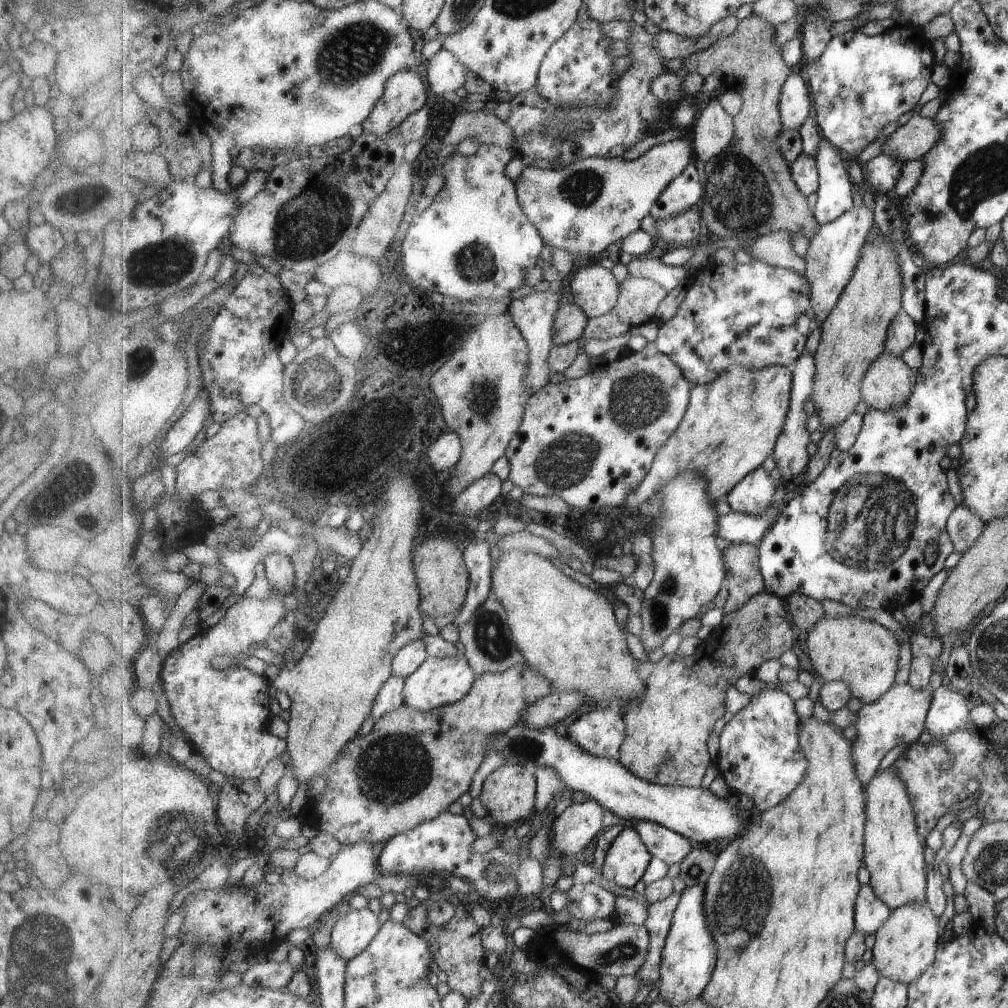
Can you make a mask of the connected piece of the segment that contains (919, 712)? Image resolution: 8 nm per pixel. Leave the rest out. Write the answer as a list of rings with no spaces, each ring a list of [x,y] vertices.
[[[908,682],[894,684],[893,688],[875,704],[864,704],[858,710],[859,720],[855,722],[857,737],[853,742],[853,760],[863,786],[879,774],[879,764],[899,744],[911,745],[918,742],[925,732],[926,718],[933,702],[933,693],[915,690]]]

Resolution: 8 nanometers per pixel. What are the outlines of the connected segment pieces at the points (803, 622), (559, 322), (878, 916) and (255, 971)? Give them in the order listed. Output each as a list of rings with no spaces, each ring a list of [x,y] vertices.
[[[801,592],[791,594],[785,599],[788,617],[796,629],[804,630],[806,633],[812,629],[819,620],[826,617],[826,610],[821,601],[811,598]]]
[[[575,302],[563,304],[555,316],[555,344],[566,345],[583,338],[585,326],[590,319]]]
[[[870,884],[863,885],[858,894],[855,905],[855,928],[867,936],[875,935],[881,926],[885,926],[893,911],[875,894],[875,889]]]
[[[265,960],[249,966],[244,972],[241,982],[251,986],[281,990],[281,988],[288,987],[295,973],[295,966],[291,966],[288,961],[281,963]]]

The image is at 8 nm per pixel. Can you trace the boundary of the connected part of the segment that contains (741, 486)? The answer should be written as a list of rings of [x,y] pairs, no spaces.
[[[760,466],[739,482],[725,500],[733,512],[761,516],[775,504],[777,487],[777,480],[773,480],[771,474]]]

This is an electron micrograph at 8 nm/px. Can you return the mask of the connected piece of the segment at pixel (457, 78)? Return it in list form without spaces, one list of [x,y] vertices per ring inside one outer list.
[[[443,49],[426,62],[427,80],[430,90],[439,96],[455,92],[467,84],[468,68],[451,52]]]

